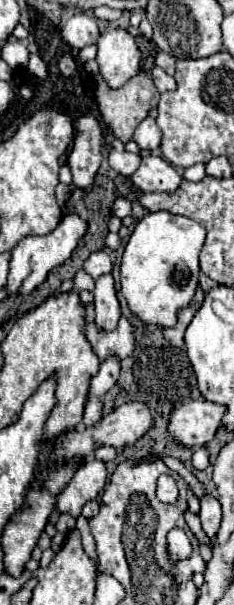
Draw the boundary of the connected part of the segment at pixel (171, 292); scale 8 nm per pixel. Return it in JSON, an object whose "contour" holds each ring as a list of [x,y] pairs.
{"contour":[[[167,211],[145,215],[131,233],[121,259],[121,293],[127,299],[129,311],[149,333],[173,327],[179,311],[191,303],[199,285],[199,253],[205,237],[203,225]]]}

